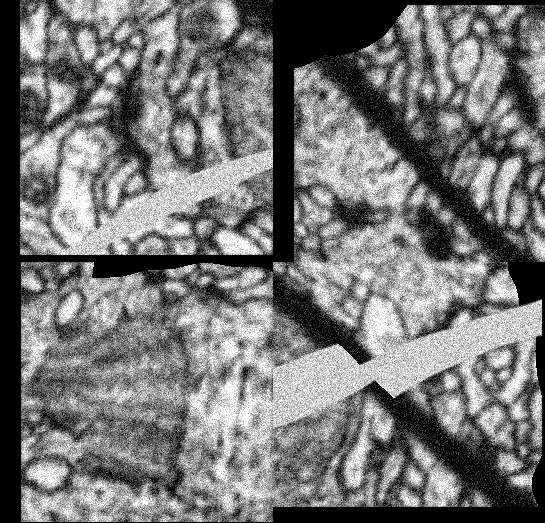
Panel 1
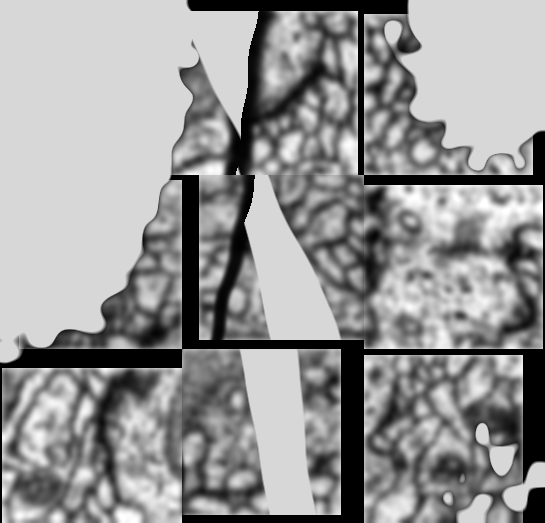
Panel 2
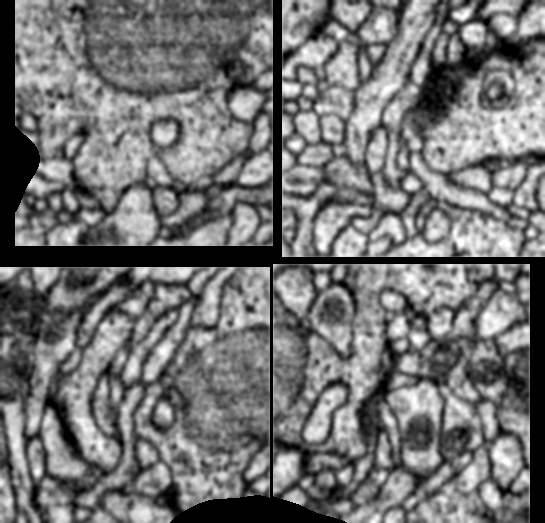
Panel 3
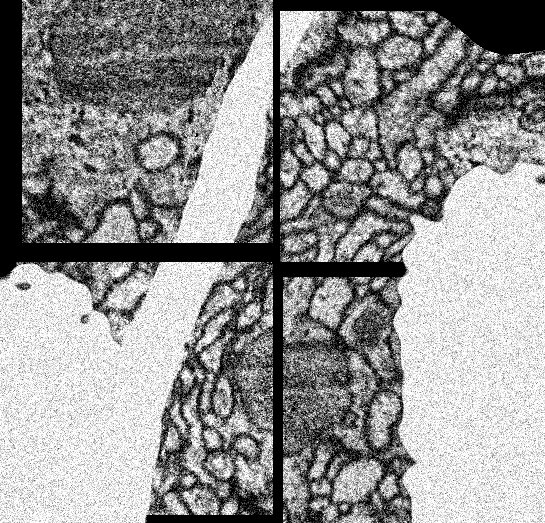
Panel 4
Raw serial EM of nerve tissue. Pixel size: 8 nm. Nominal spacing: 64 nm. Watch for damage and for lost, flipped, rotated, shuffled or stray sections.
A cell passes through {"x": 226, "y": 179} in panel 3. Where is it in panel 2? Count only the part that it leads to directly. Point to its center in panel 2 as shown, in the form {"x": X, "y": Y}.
{"x": 205, "y": 173}

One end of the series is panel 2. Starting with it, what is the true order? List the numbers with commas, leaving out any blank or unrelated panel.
2, 1, 4, 3

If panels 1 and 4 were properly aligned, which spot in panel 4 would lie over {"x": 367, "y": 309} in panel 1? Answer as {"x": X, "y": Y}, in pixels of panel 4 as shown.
{"x": 132, "y": 222}

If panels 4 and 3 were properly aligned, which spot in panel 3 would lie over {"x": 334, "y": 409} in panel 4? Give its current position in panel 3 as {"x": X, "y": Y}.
{"x": 281, "y": 395}

